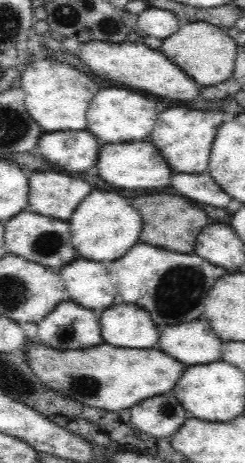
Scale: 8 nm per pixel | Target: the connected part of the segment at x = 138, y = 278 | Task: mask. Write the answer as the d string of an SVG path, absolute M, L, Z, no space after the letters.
M135 244L123 258L115 260L113 264L109 262L109 268L106 269L117 296L121 296L123 302L149 310L159 332L165 326L201 318L205 312L205 296L209 294L209 288L227 272L225 268L207 264L201 260L201 256L177 254L149 244Z

